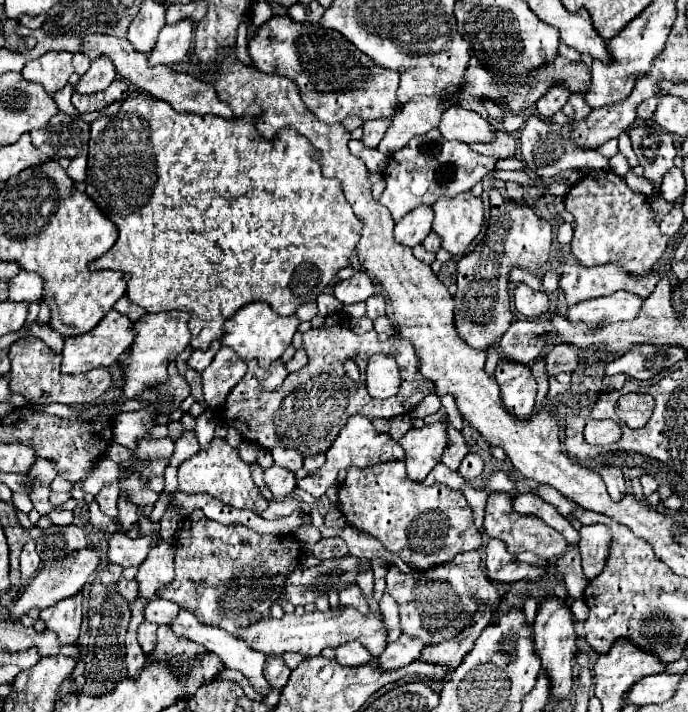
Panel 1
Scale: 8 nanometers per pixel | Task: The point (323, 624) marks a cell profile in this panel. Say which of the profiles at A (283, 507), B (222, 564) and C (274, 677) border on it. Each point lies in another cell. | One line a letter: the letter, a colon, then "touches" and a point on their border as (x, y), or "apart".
A: apart
B: touches (251, 623)
C: touches (274, 655)

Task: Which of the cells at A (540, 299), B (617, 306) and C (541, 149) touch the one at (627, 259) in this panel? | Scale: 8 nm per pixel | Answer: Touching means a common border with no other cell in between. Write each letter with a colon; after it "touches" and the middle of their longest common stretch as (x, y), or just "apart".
A: apart
B: apart
C: touches (597, 170)

